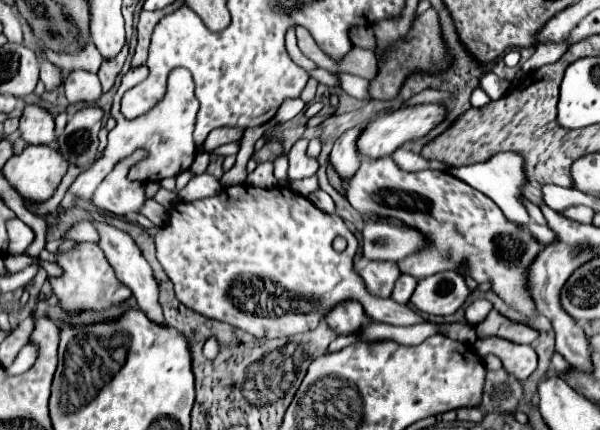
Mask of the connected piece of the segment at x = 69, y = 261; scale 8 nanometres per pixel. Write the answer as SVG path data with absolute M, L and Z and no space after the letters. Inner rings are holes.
M78 243L72 251L66 251L66 253L42 251L40 259L62 267L62 275L48 277L48 281L52 285L52 291L58 295L62 307L66 307L70 311L80 311L80 309L98 309L100 311L118 301L124 301L132 295L132 291L116 279L114 269L108 263L108 259L104 257L98 243Z

